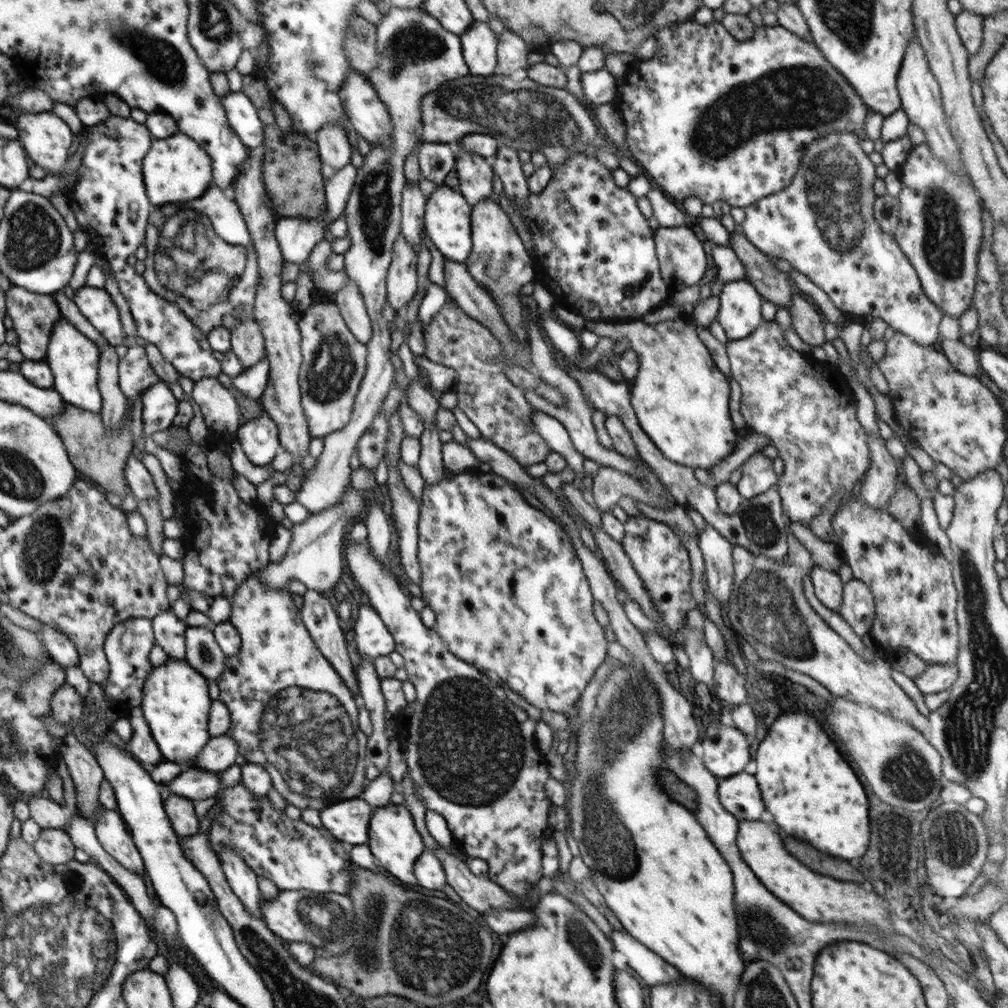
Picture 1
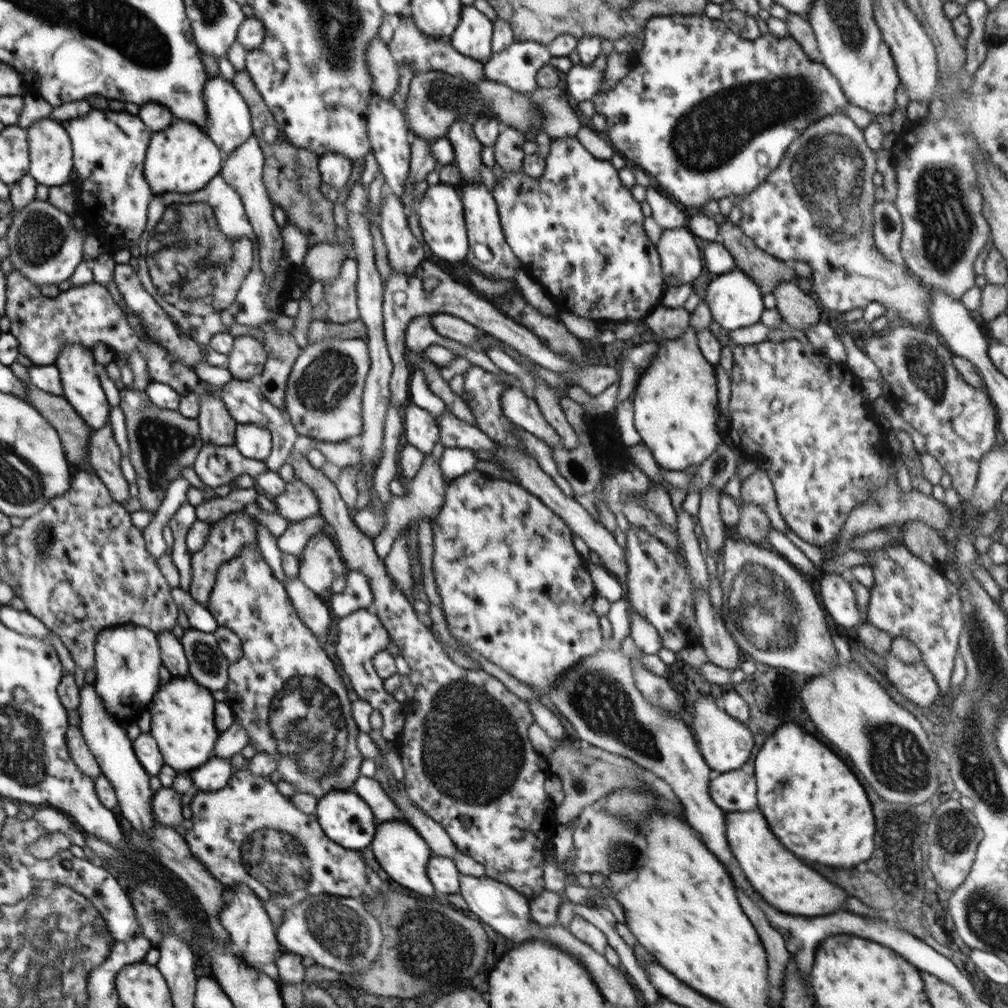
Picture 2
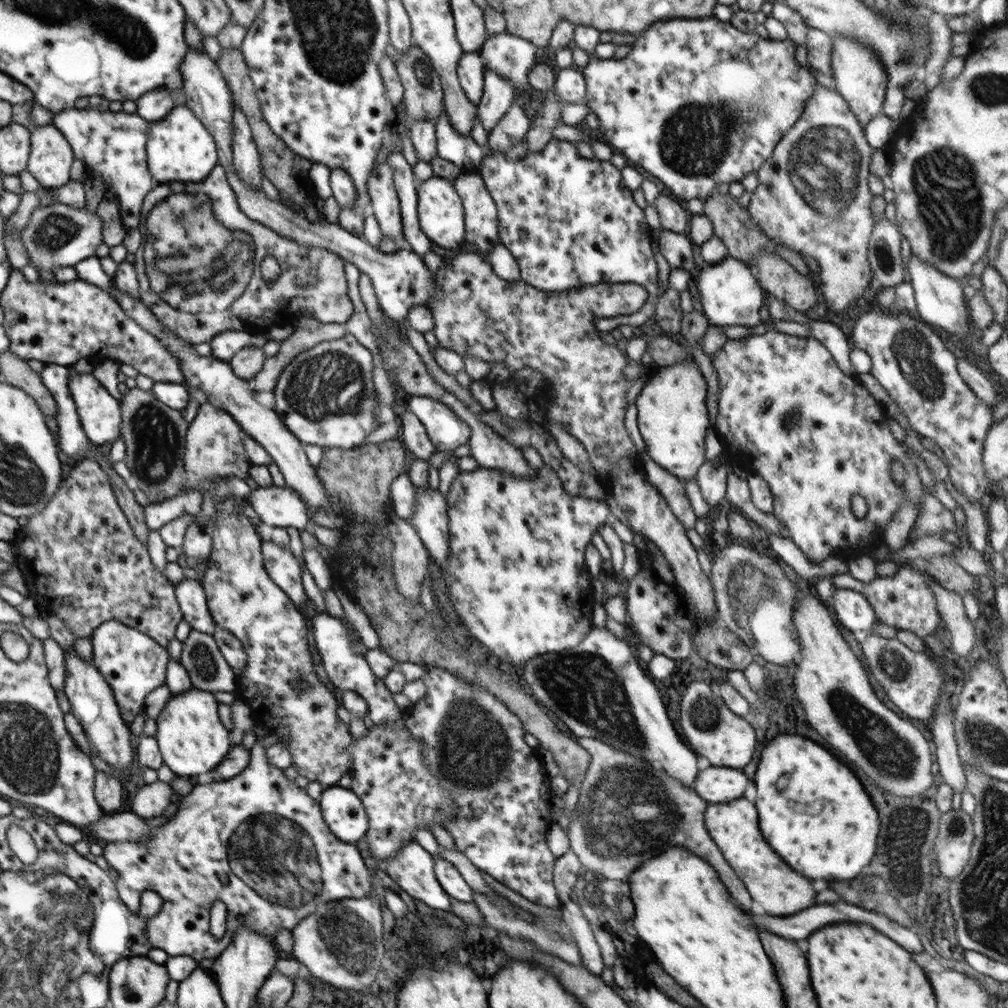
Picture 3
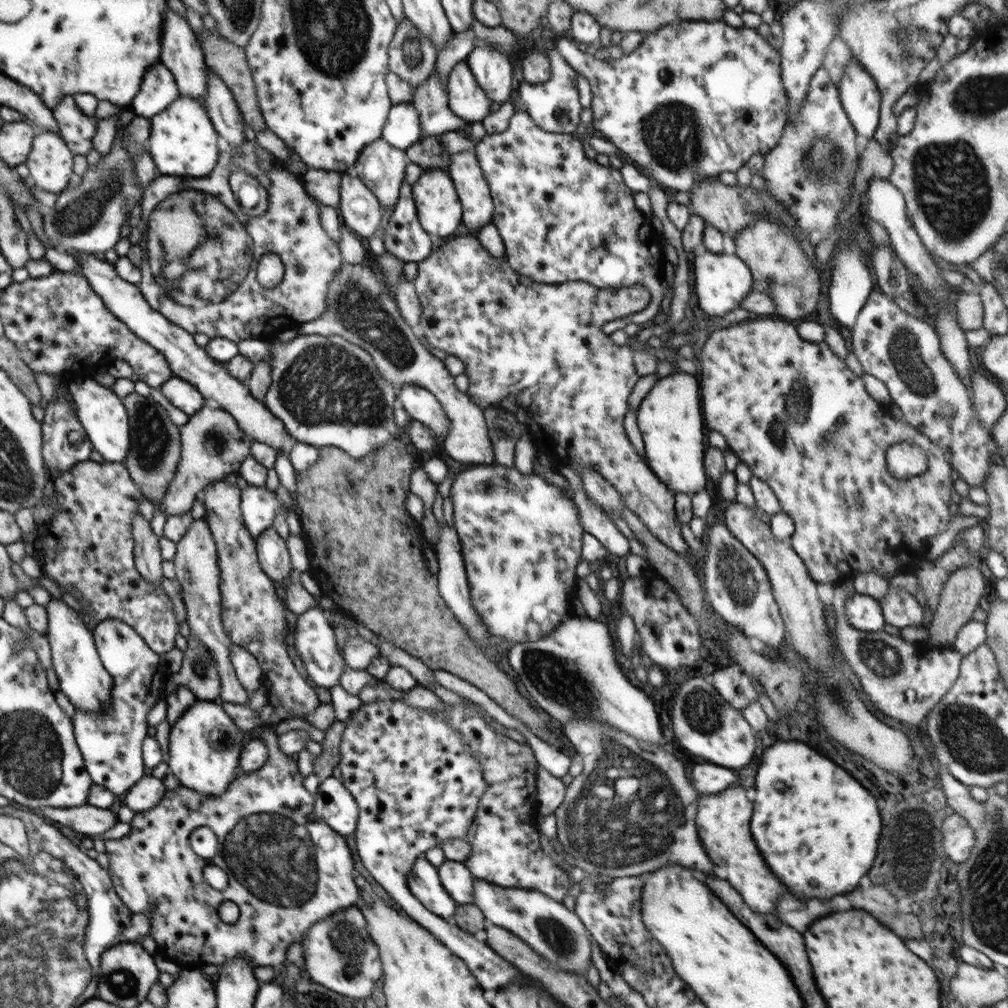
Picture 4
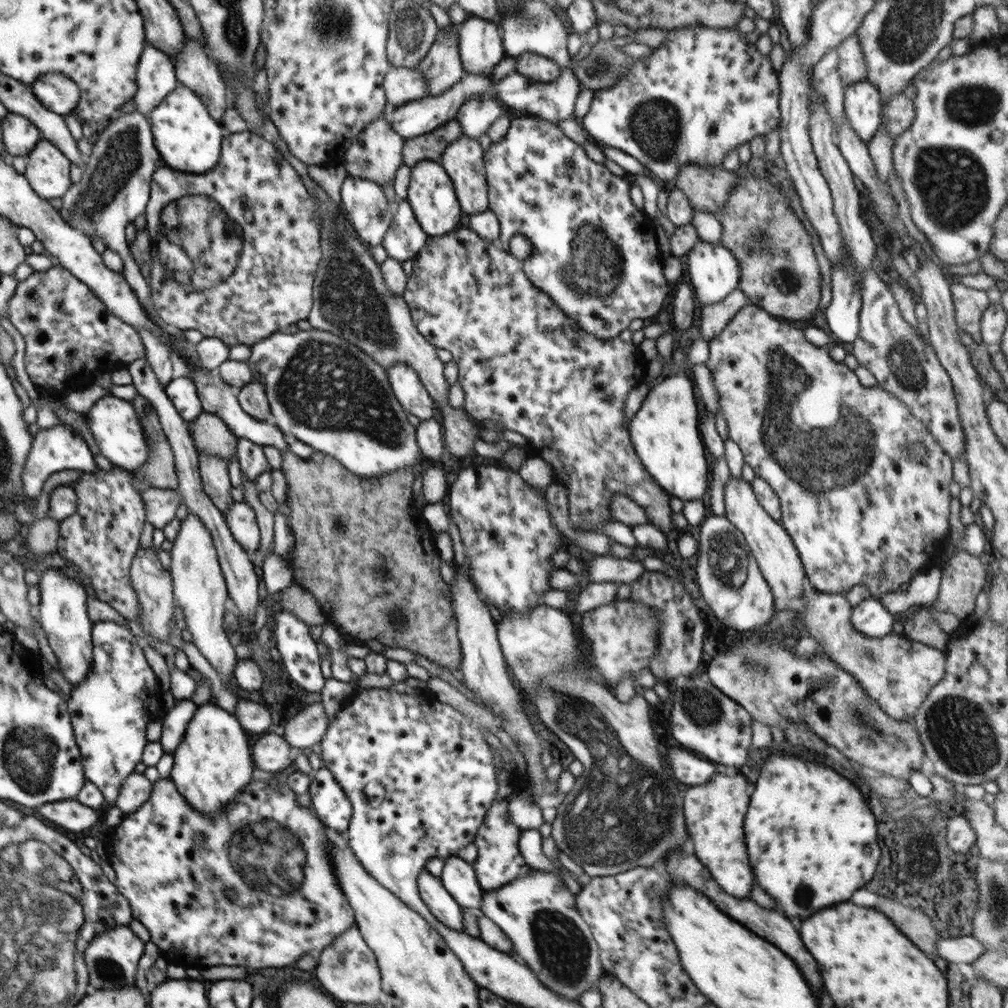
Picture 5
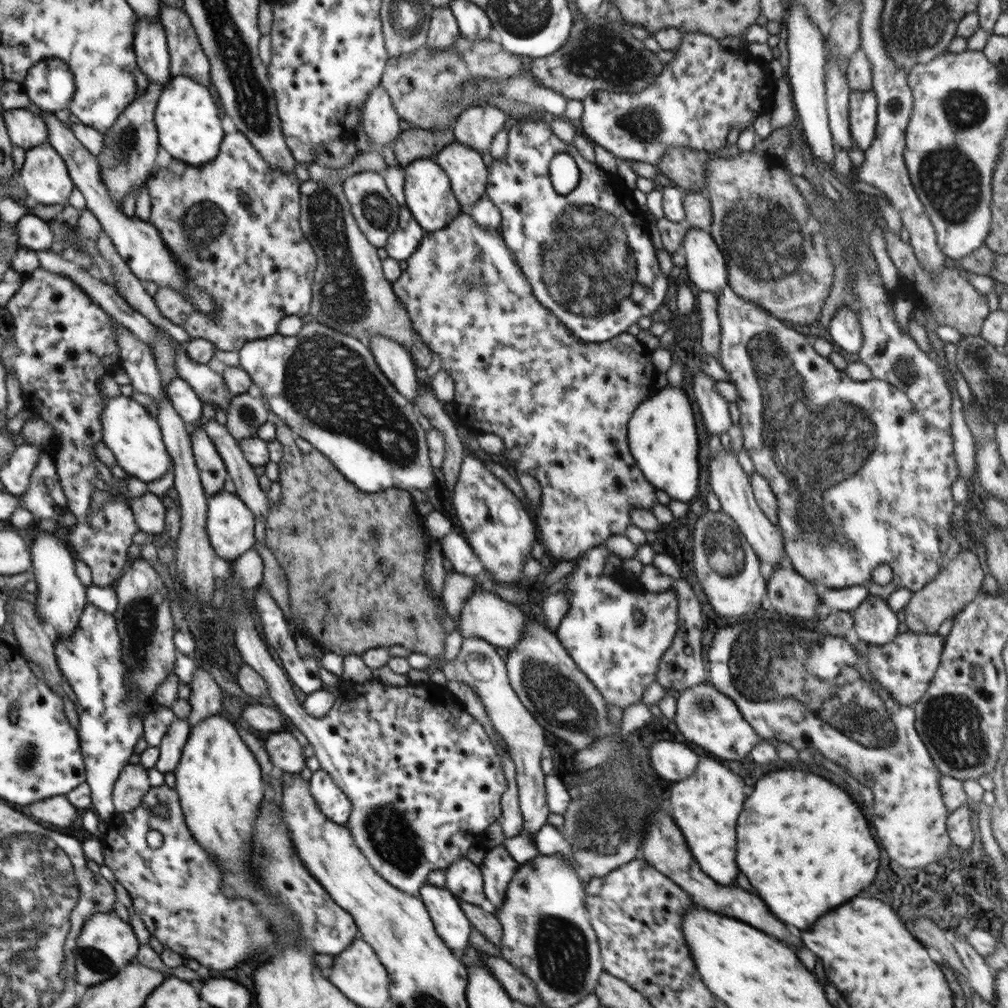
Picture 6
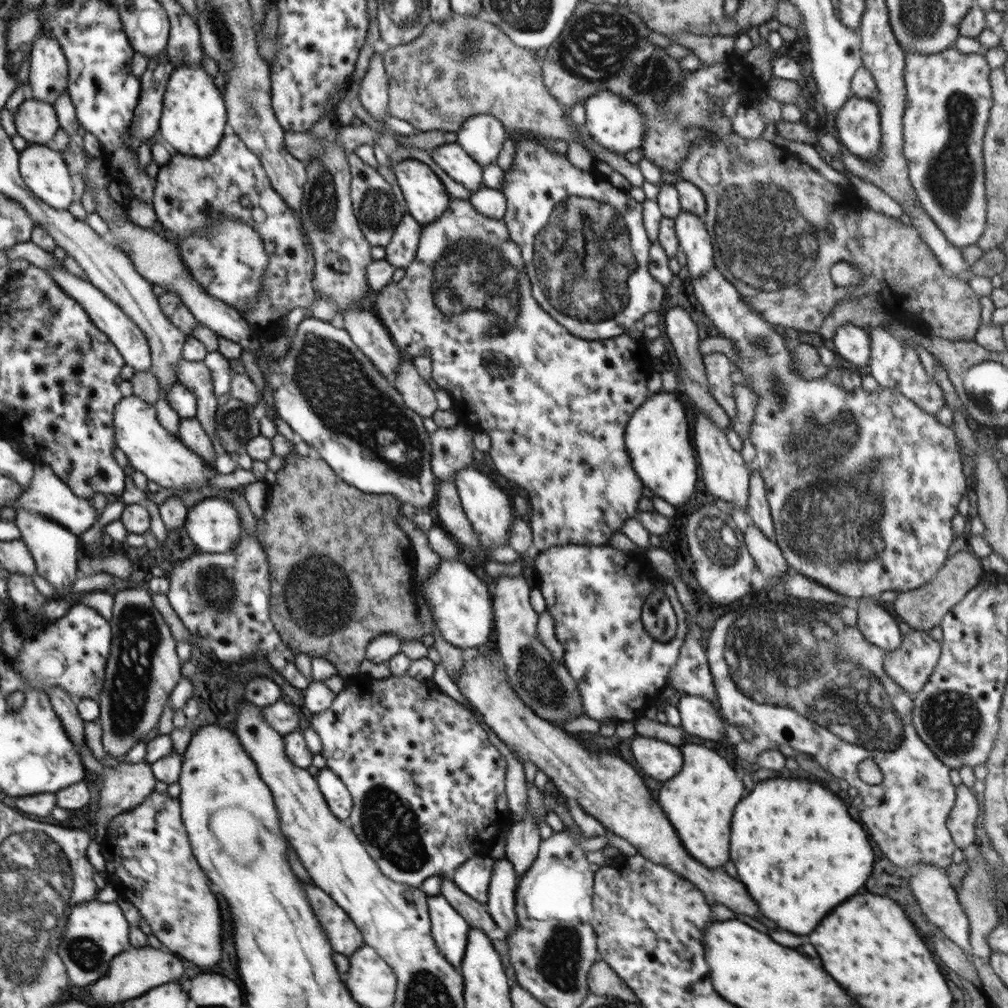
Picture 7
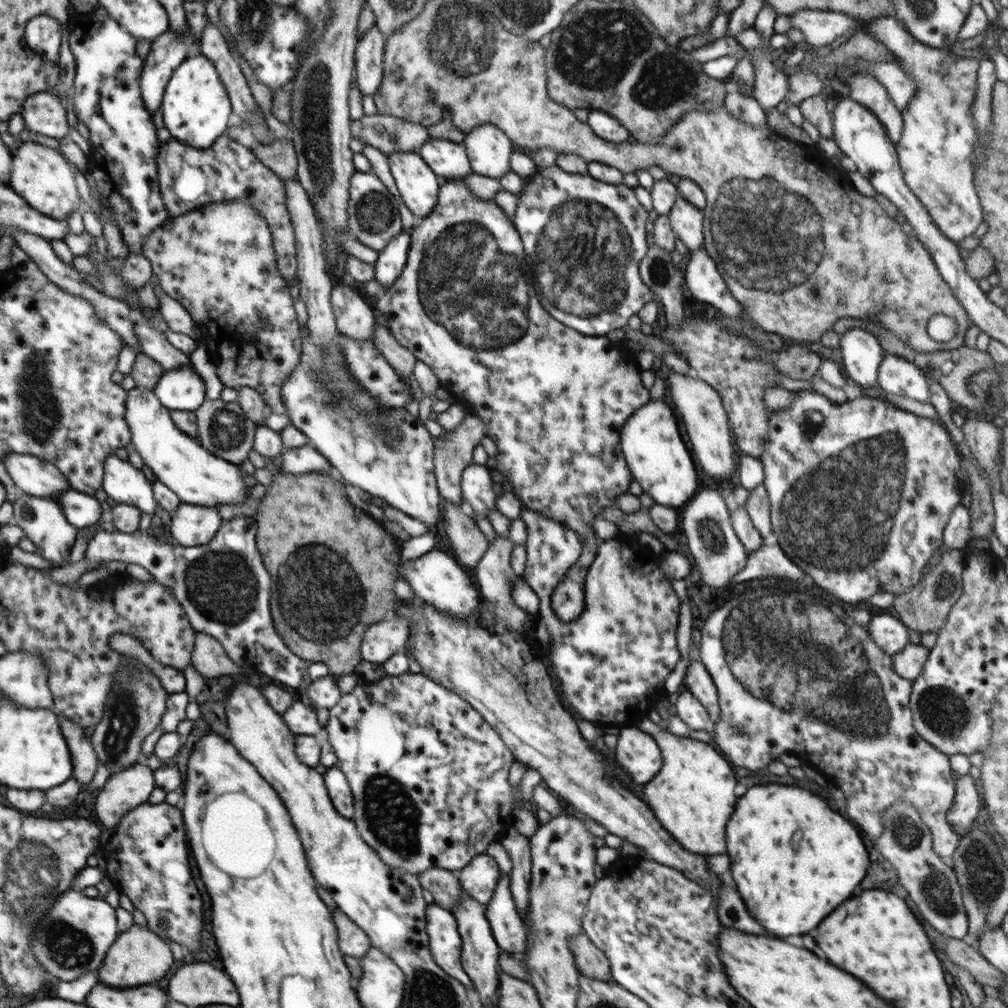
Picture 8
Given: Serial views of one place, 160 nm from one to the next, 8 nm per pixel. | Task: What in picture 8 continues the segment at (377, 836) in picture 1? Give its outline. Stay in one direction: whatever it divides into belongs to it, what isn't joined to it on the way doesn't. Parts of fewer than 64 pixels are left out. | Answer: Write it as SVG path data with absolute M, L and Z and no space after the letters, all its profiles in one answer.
M431 902L427 905L426 934L429 936L431 955L436 964L459 980L473 993L473 982L461 963L463 942L455 916L448 909Z

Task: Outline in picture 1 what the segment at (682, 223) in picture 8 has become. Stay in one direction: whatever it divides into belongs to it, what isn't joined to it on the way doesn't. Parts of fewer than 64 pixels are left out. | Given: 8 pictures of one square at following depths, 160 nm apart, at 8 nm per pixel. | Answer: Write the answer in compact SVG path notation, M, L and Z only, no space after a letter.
M744 279L725 283L718 302L717 320L728 340L747 338L764 322L761 316L764 299Z

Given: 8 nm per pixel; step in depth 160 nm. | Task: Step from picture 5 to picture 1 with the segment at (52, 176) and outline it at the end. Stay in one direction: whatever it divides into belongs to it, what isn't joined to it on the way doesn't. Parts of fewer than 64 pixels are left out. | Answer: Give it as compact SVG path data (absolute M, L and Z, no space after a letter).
M52 111L39 113L20 113L14 123L19 135L17 138L25 148L31 164L38 164L46 169L48 175L58 174L66 166L67 158L70 156L70 146L74 140L75 133L68 126L67 122L62 120Z

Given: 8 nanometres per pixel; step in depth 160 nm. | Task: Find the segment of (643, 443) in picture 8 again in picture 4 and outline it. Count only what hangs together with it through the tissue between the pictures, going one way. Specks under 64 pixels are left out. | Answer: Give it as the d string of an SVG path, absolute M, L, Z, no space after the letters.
M688 373L659 378L637 410L637 425L643 436L646 458L654 474L674 493L693 495L709 483L704 464L705 418L701 410L700 380Z

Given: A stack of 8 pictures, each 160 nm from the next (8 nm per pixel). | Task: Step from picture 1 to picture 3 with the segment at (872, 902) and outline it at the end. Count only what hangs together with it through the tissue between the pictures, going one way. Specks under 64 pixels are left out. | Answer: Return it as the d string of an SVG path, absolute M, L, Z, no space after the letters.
M741 796L724 804L708 804L704 812L704 826L718 845L728 864L736 871L748 894L753 898L759 912L772 916L790 916L814 906L816 890L796 870L788 868L780 856L770 848L758 827L758 812L754 802Z

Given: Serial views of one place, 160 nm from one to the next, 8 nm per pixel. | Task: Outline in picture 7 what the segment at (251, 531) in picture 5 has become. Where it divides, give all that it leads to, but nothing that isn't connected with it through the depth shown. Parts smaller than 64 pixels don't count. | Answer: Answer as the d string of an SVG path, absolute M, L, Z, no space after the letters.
M220 495L203 499L189 509L184 527L200 552L216 554L236 549L243 531L238 509Z

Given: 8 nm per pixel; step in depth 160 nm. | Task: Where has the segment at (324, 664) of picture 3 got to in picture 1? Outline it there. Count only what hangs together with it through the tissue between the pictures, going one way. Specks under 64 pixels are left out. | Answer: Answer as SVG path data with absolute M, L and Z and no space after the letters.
M361 605L354 632L361 658L368 657L374 660L395 650L392 633L372 605Z

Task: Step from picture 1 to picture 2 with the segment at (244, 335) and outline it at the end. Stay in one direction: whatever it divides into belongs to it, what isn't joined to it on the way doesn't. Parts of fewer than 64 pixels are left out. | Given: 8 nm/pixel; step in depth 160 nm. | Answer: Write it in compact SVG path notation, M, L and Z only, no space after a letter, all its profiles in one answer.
M238 336L228 355L228 369L241 381L257 381L268 357L263 344L252 336Z

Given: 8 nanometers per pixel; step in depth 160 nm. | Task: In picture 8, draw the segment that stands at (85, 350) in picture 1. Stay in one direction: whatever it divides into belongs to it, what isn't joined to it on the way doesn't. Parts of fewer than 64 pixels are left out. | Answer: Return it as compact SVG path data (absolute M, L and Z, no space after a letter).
M135 386L127 392L125 419L130 427L132 446L142 457L143 464L146 464L155 475L155 478L162 481L172 490L182 503L215 507L221 504L245 503L252 509L256 507L256 503L253 500L248 500L250 488L248 489L244 485L244 479L242 479L242 476L246 474L240 471L238 465L225 461L223 458L208 452L197 438L182 432L174 424L169 409L160 403L153 390L146 390L145 388Z

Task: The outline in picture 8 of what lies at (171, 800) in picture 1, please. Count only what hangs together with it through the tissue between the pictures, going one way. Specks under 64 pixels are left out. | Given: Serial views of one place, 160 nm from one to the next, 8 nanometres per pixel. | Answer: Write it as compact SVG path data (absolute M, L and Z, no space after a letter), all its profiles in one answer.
M142 761L112 775L93 805L100 826L113 830L129 811L147 803L155 788L153 771Z

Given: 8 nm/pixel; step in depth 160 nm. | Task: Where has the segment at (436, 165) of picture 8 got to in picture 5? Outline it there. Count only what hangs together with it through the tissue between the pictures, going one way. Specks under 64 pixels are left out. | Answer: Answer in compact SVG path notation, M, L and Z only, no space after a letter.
M462 135L451 142L444 151L440 164L445 168L453 182L458 202L465 217L484 212L489 208L488 183L483 161L484 150L481 142L471 136Z

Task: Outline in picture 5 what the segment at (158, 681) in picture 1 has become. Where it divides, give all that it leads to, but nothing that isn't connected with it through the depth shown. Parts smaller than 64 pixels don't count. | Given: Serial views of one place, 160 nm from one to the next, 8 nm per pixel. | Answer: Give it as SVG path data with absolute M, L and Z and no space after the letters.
M210 702L199 706L173 754L170 780L196 812L210 818L220 816L230 807L232 799L254 780L256 764L251 754L252 743L234 714Z

